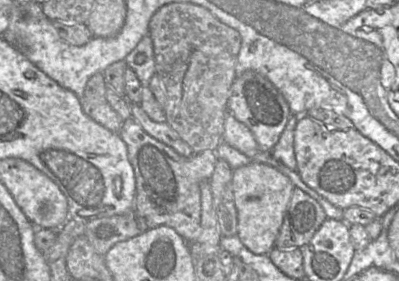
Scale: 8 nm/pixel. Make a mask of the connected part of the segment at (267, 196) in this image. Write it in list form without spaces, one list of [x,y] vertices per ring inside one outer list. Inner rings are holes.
[[[258,162],[233,170],[232,186],[237,210],[237,236],[243,245],[257,255],[269,254],[287,211],[294,185],[276,168]]]

